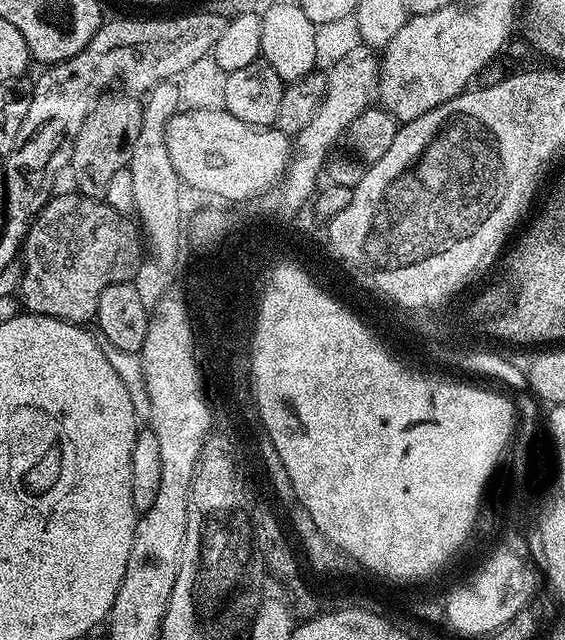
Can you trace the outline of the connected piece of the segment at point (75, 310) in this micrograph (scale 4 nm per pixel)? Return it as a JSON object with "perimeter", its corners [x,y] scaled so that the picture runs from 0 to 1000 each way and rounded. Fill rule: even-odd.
{"perimeter":[[[140,300],[94,306],[50,355],[39,384],[37,436],[32,470],[48,488],[73,489],[147,509],[161,503],[173,486],[181,455],[202,442],[232,441],[242,431],[251,409],[251,369],[242,347],[232,338],[202,330],[182,313],[143,308]]]}

